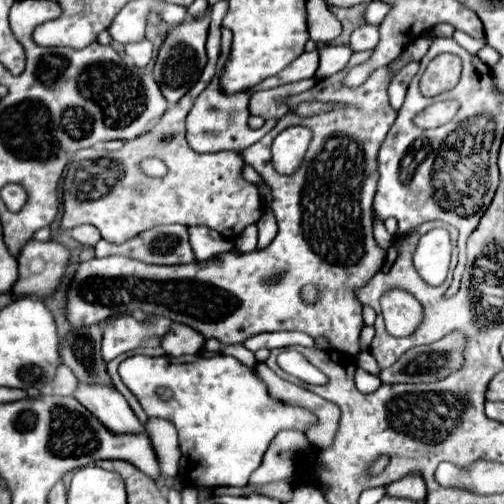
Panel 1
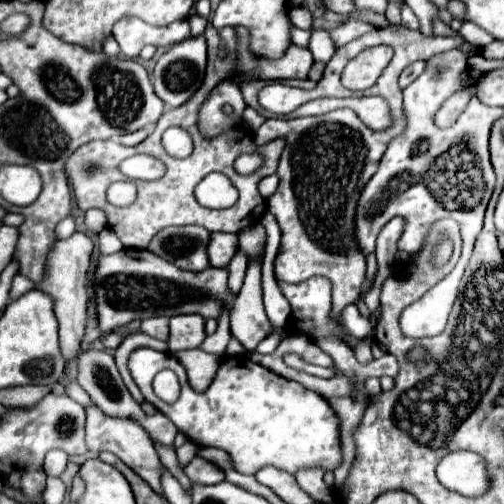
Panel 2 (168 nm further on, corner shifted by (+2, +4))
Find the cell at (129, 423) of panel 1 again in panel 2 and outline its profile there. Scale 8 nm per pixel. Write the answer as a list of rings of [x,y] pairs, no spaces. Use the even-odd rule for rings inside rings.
[[[92,405],[86,409],[88,413],[88,419],[86,419],[86,445],[90,451],[110,451],[114,453],[116,457],[120,457],[130,469],[134,469],[156,493],[162,495],[162,485],[160,485],[160,477],[162,477],[162,471],[164,465],[154,449],[154,443],[150,441],[148,433],[134,421],[128,421],[128,419],[112,419],[108,415],[102,415],[102,411]]]

